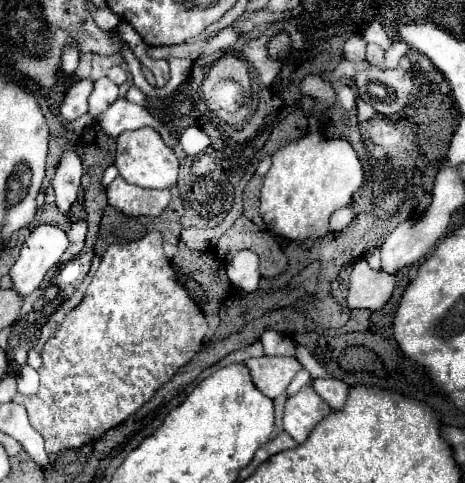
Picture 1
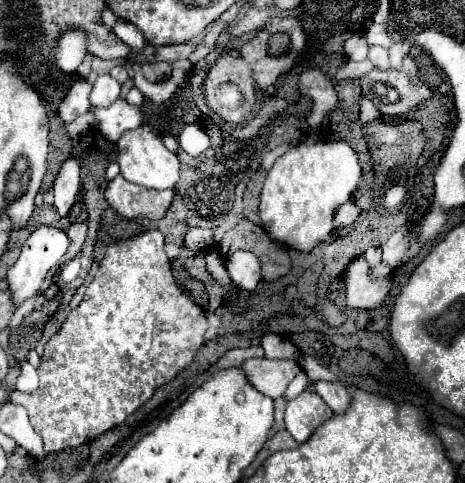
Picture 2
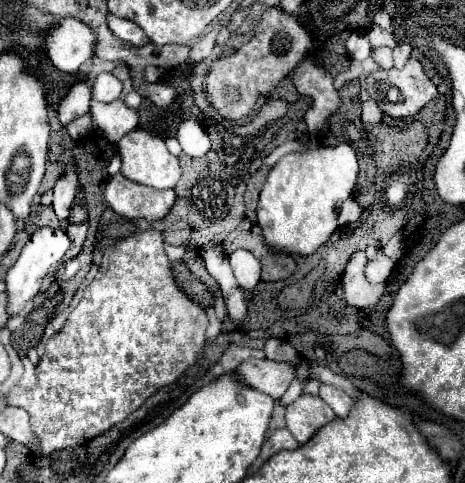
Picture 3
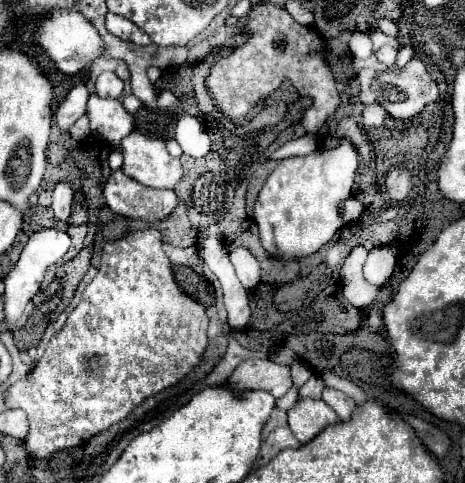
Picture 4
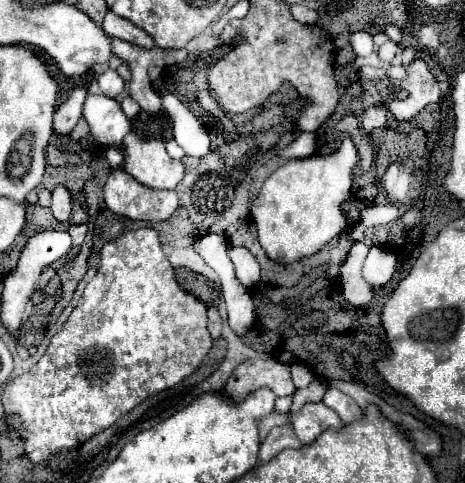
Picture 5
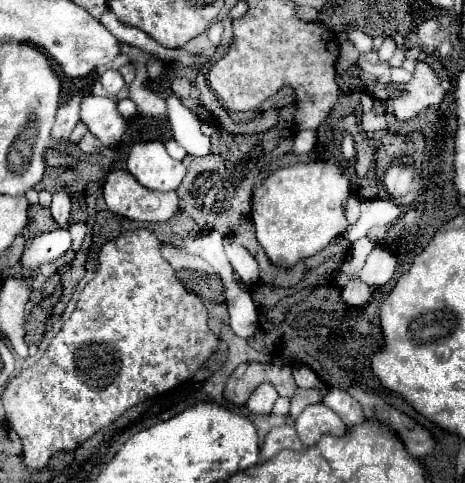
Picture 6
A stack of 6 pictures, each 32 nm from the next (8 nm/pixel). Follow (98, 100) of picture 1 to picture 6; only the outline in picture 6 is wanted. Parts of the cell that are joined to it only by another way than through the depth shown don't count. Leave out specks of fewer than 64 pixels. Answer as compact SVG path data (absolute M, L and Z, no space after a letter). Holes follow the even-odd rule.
M106 70L106 72L102 72L102 76L100 76L100 84L102 84L102 88L108 92L108 94L118 94L122 88L124 88L124 78L120 76L120 72L118 70Z

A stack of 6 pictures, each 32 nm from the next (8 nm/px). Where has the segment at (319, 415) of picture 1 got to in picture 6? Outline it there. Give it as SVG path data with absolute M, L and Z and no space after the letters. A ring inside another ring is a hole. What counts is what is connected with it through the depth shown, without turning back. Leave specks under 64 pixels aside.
M310 404L294 418L294 428L304 446L314 446L322 434L344 434L346 426L340 416L324 404Z

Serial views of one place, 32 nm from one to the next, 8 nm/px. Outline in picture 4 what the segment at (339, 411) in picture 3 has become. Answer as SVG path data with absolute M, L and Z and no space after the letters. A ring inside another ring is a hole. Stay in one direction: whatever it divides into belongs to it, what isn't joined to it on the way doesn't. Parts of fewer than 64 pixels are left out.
M326 386L322 390L322 400L338 414L340 420L348 420L350 414L354 412L354 408L356 408L356 402L350 396L346 396L344 392L330 388L330 386Z

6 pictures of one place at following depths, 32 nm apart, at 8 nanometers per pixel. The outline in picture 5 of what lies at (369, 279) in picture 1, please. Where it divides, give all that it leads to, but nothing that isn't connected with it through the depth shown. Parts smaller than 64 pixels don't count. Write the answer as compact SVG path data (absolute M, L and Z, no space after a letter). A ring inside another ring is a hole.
M362 240L356 242L340 266L340 280L342 280L342 296L356 308L366 306L374 298L374 286L370 286L362 278L362 263L367 257L370 246Z

